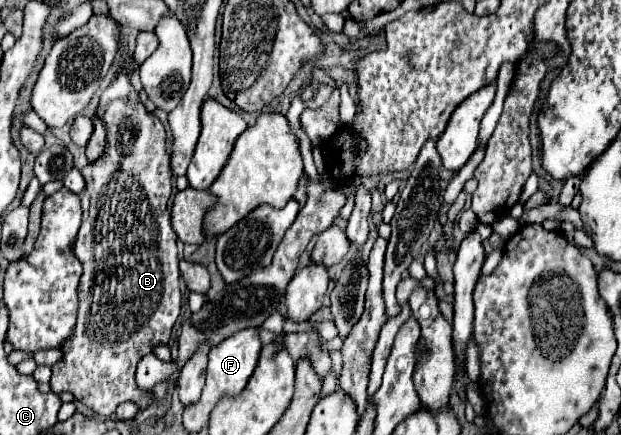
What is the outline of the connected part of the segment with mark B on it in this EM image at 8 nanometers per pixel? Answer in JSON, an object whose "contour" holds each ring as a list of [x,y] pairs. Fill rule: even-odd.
{"contour":[[[120,70],[102,92],[96,116],[106,130],[106,150],[102,158],[82,170],[86,186],[78,194],[84,210],[82,228],[74,240],[74,254],[84,266],[78,286],[80,314],[74,334],[66,340],[66,346],[60,348],[64,358],[52,366],[50,386],[54,394],[72,392],[76,400],[102,416],[114,414],[116,406],[122,402],[134,402],[140,410],[156,402],[152,390],[140,390],[134,374],[146,354],[152,354],[156,346],[168,344],[172,326],[180,316],[182,294],[176,250],[178,238],[172,230],[168,210],[172,170],[170,154],[166,152],[166,130],[162,122],[144,108],[138,92],[130,84],[130,74],[124,70]]]}

